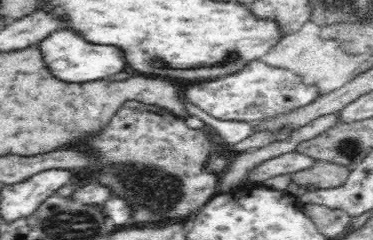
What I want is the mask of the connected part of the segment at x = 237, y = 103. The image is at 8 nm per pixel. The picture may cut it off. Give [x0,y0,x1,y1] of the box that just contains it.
[183,60,320,123]

